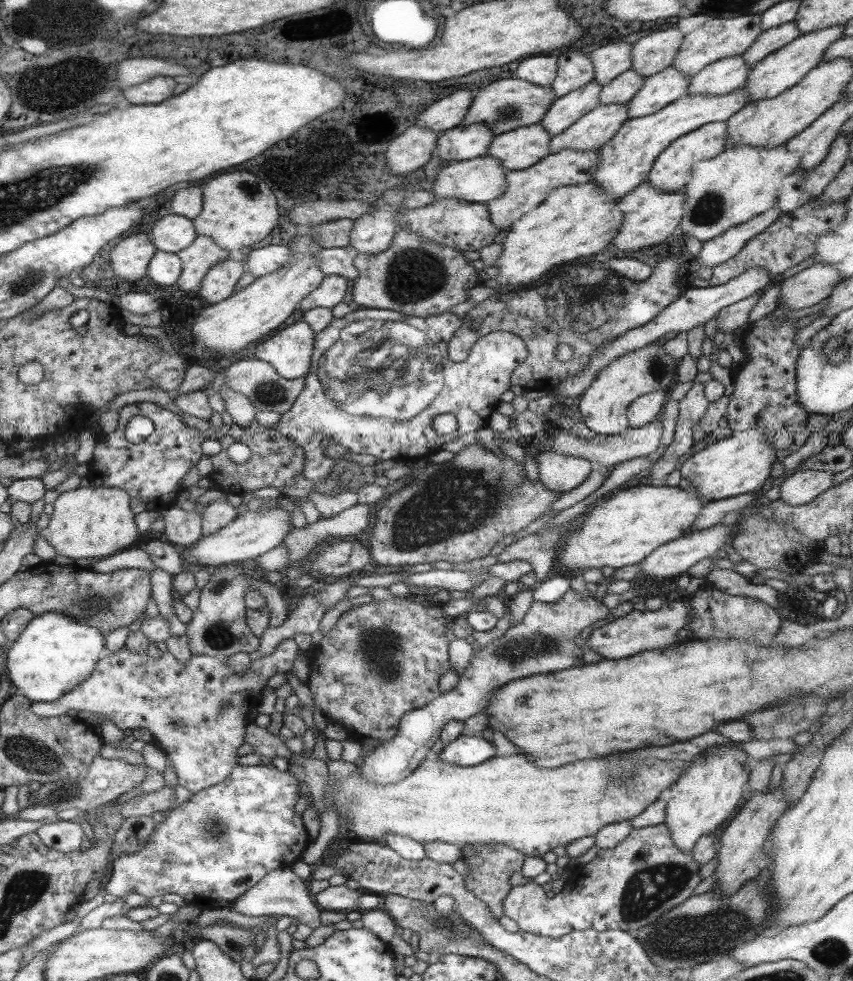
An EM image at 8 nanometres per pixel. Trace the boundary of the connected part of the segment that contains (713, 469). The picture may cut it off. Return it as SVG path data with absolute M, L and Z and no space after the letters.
M762 428L733 431L684 460L679 469L682 479L690 481L692 489L698 492L698 498L706 502L732 498L744 492L756 491L758 486L768 480L770 468L774 464L774 449Z

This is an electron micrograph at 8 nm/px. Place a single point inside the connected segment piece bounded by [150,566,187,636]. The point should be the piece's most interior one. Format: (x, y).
(162, 582)

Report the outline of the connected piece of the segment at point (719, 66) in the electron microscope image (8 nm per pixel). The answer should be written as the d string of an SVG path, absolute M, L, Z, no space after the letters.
M736 54L736 56L720 58L690 78L688 95L724 96L733 90L743 88L750 71L752 66L746 64L743 55Z

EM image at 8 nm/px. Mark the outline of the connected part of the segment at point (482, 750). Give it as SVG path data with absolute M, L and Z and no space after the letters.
M460 735L442 750L441 762L460 766L476 766L496 757L495 744L489 744L483 736Z

